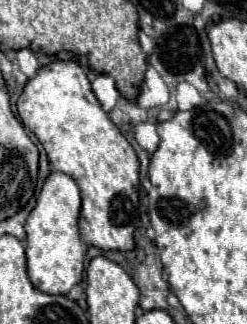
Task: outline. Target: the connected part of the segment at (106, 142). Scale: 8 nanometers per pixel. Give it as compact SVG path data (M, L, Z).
M56 61L42 67L38 75L26 83L24 93L18 99L18 115L26 125L26 129L30 129L44 145L52 169L70 175L78 183L82 191L82 211L80 211L82 241L102 251L114 251L114 249L134 251L136 247L134 233L140 225L140 211L138 211L140 161L132 145L126 141L120 129L110 121L108 113L102 109L100 101L92 93L84 69L74 61Z

